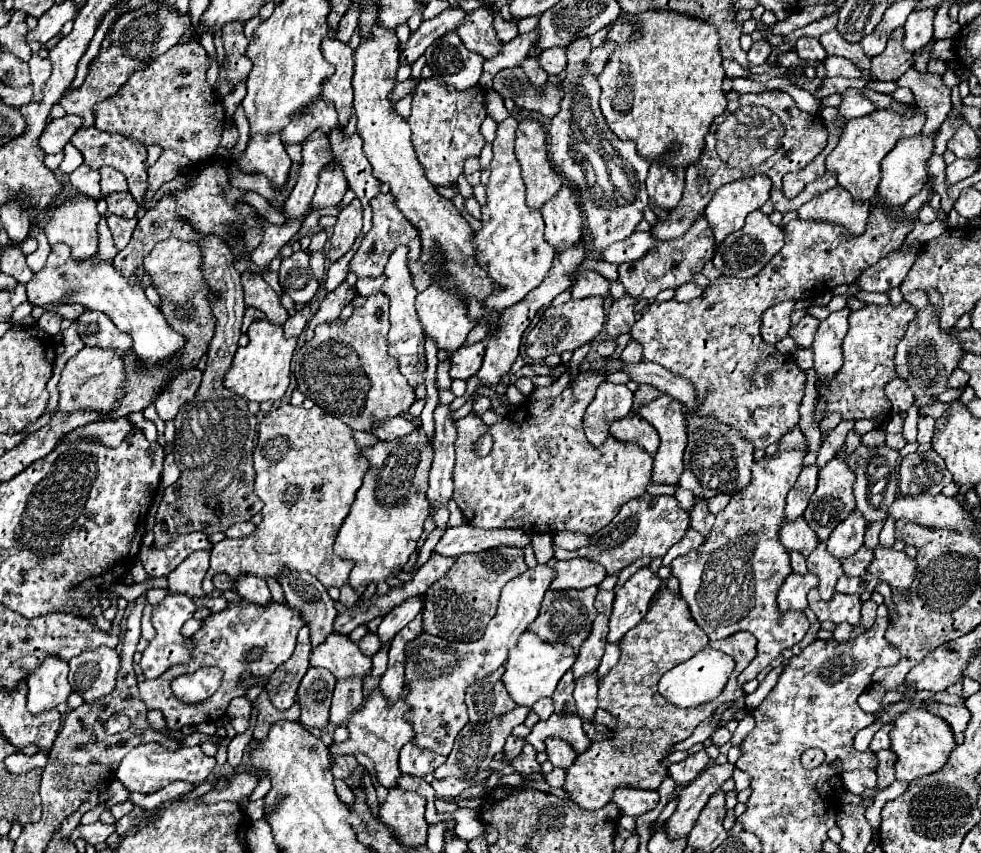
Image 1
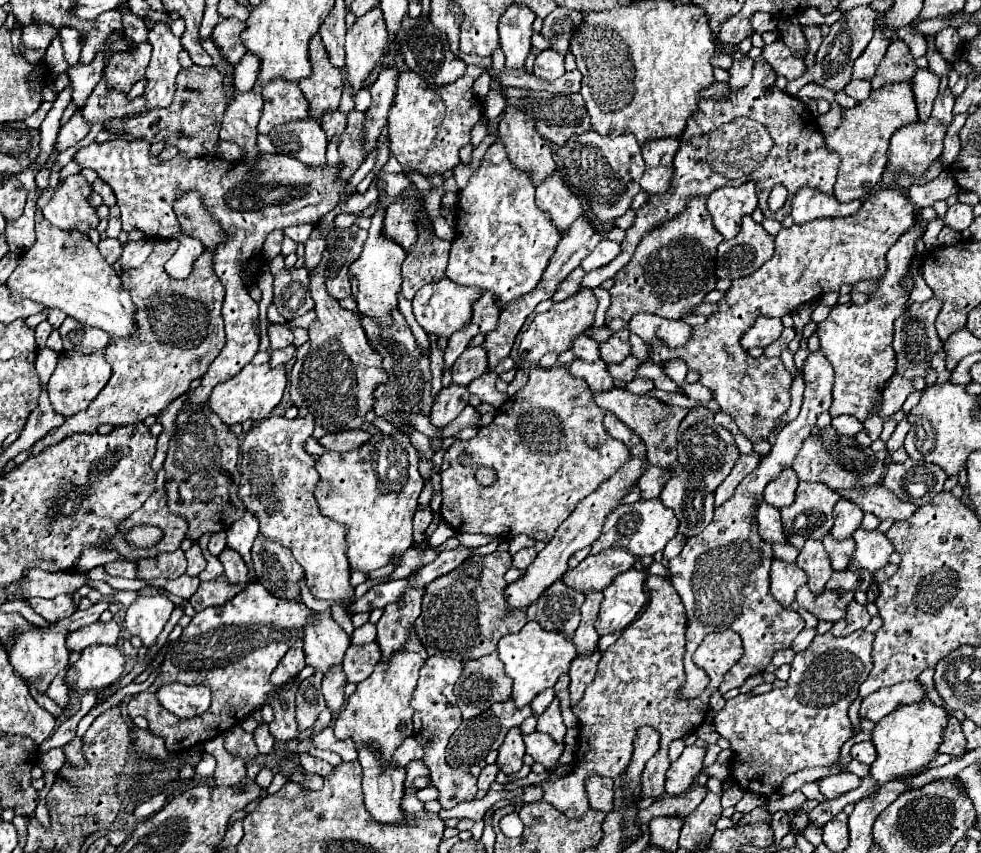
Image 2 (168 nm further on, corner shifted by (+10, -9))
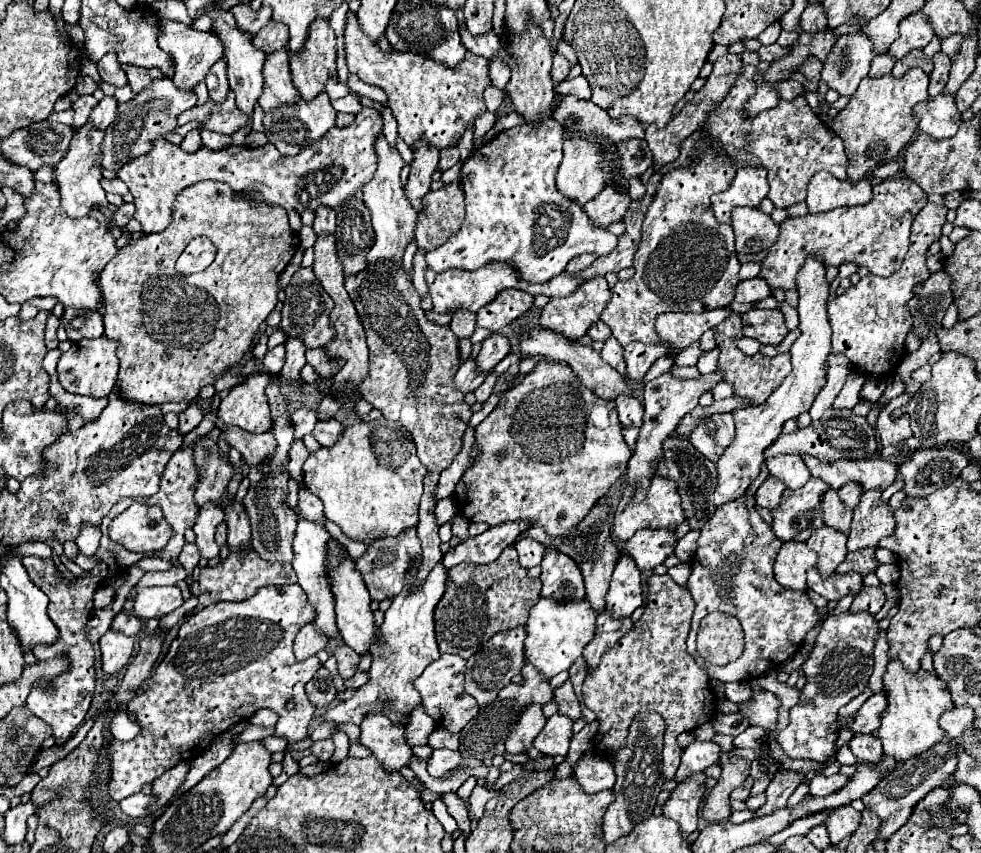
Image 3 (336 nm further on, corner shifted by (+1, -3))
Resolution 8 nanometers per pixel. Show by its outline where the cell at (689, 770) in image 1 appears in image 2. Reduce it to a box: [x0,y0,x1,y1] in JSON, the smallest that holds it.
[665,746,705,796]

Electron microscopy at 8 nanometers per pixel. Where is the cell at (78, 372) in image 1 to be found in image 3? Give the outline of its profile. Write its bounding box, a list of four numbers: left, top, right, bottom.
[58,336,118,398]

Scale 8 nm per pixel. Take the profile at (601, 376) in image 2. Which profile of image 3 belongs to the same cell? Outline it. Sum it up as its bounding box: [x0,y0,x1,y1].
[602,338,626,376]

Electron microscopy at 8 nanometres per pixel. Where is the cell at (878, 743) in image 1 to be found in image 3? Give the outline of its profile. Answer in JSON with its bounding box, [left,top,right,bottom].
[848,734,882,762]

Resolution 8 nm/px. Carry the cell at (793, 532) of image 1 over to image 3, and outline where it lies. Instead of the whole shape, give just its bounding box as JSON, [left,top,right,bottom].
[756,474,784,510]

